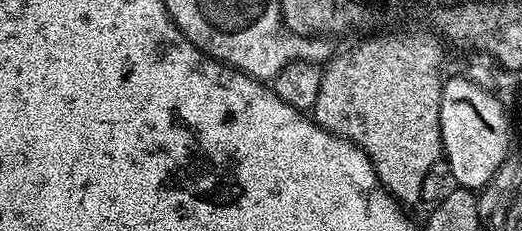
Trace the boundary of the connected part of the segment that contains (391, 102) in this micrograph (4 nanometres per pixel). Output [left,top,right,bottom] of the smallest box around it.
[312,33,443,205]

